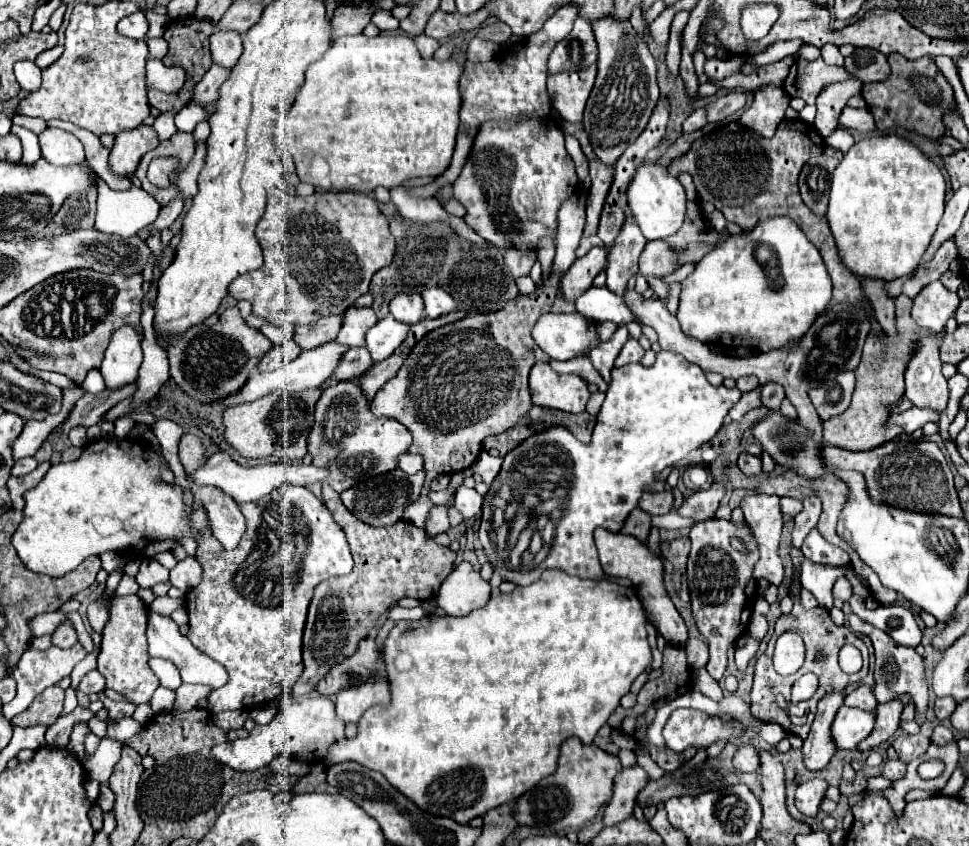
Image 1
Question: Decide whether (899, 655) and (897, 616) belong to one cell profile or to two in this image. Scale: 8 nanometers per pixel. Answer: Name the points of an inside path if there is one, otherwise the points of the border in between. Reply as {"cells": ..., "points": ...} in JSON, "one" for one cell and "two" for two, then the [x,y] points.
{"cells":"two","points":[[853,613],[864,621],[870,622],[874,627],[886,632],[898,645],[902,644],[906,647],[914,648]]}

